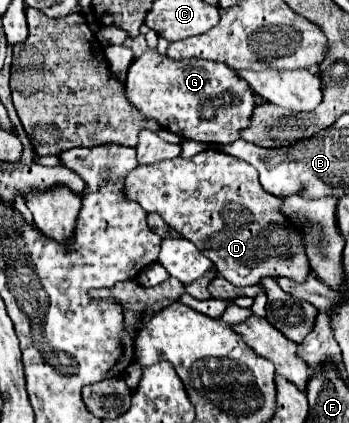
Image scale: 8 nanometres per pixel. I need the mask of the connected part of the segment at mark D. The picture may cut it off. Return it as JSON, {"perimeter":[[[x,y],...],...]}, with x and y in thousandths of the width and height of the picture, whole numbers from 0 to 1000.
{"perimeter":[[[582,355],[542,378],[496,374],[444,388],[398,388],[364,416],[358,440],[370,473],[398,478],[421,501],[450,501],[496,544],[547,567],[605,619],[616,619],[622,643],[668,676],[731,676],[754,652],[822,652],[845,667],[874,667],[880,648],[891,643],[874,586],[857,572],[857,548],[799,501],[805,473],[754,449],[736,421],[736,402],[702,378],[685,378],[645,359]]]}

